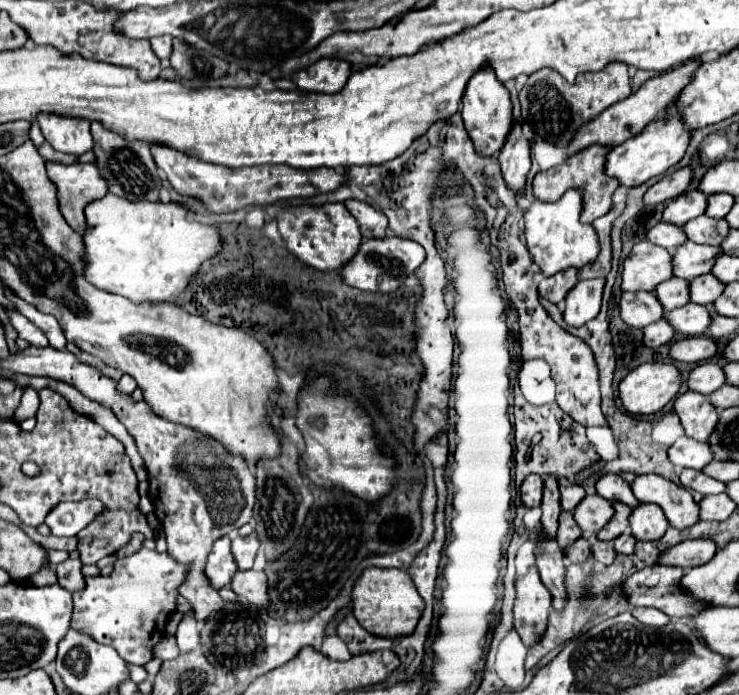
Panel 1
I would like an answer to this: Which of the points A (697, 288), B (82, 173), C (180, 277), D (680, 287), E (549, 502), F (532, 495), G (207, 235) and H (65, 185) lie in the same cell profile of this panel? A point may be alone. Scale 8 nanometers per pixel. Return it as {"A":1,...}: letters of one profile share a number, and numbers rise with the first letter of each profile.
{"A":1,"B":2,"C":3,"D":4,"E":5,"F":6,"G":3,"H":2}

